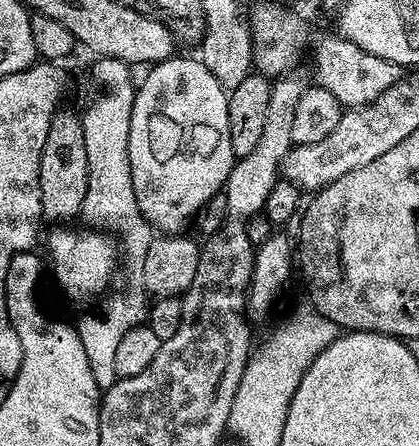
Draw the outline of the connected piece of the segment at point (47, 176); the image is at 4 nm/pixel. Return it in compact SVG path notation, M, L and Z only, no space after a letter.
M64 113L55 116L51 123L40 159L42 216L58 221L54 223L69 222L66 221L69 217L77 218L84 207L84 195L88 195L88 151L82 134L82 122L77 116Z

